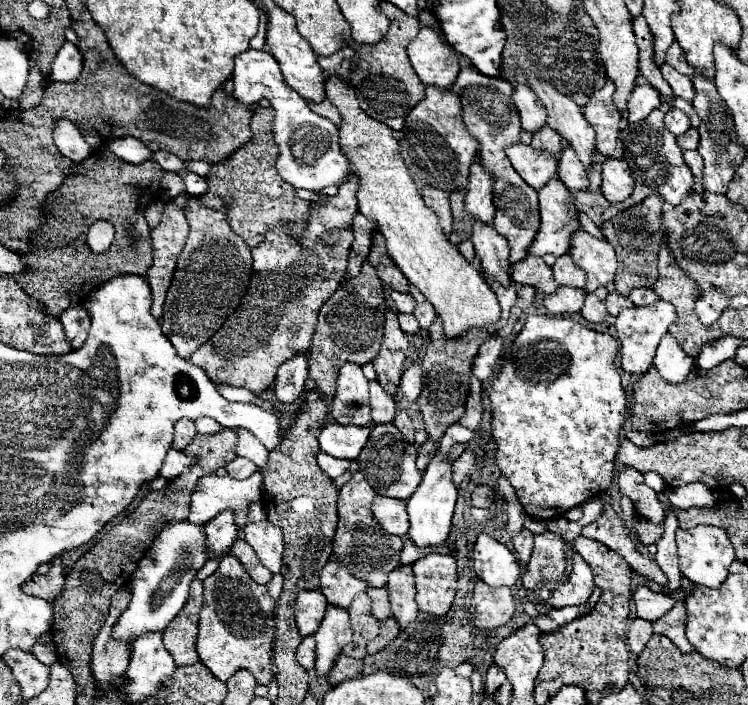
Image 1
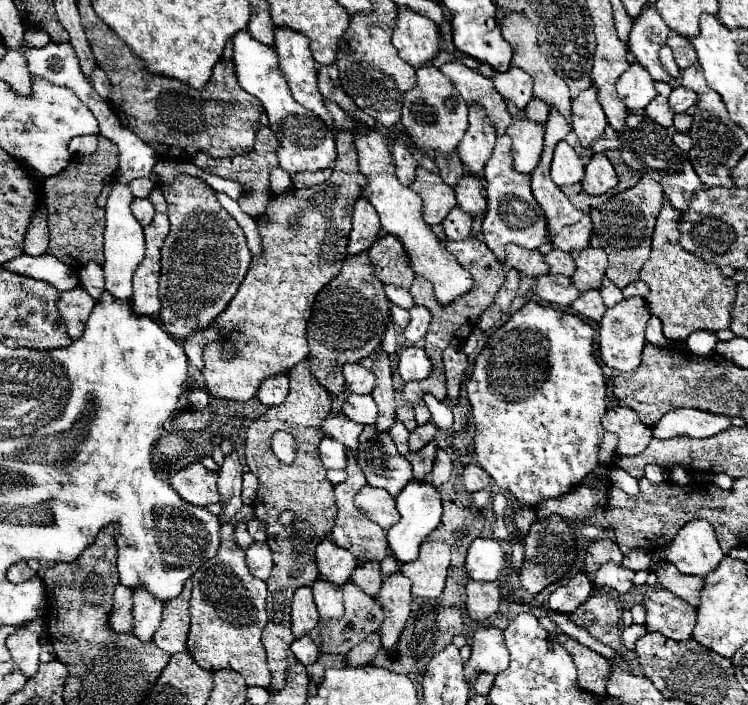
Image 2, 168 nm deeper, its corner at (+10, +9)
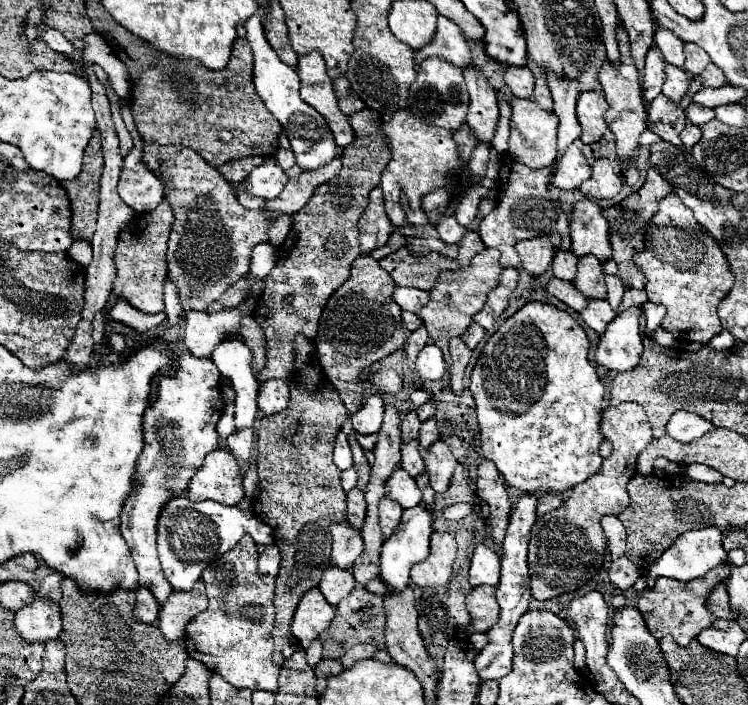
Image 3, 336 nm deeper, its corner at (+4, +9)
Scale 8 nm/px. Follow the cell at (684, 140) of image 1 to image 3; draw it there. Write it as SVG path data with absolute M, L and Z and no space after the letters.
M690 103L688 107L688 121L690 123L696 123L696 125L704 125L708 121L714 119L714 109L708 109L708 107L702 107L698 103Z

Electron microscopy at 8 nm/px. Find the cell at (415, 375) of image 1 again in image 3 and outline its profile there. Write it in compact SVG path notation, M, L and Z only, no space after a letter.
M428 343L416 359L416 369L420 371L422 379L442 379L442 375L446 371L442 351L434 343Z

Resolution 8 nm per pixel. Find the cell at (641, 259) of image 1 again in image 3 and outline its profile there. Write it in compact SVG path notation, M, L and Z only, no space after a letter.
M648 169L648 177L646 177L646 183L636 191L632 193L630 197L626 197L624 201L604 209L604 217L608 217L610 221L610 239L612 239L612 251L614 251L614 261L618 265L618 277L622 281L626 281L630 287L634 289L644 289L644 275L640 273L640 269L632 263L632 255L638 253L644 245L644 235L646 235L646 229L648 229L648 223L652 219L652 215L656 213L656 207L658 207L658 201L672 193L672 187L670 183L666 183L660 173L656 169Z

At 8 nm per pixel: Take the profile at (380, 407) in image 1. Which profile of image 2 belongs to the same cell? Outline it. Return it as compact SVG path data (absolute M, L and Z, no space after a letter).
M362 395L360 399L348 399L342 407L342 413L360 425L374 425L378 407L376 407L372 395Z

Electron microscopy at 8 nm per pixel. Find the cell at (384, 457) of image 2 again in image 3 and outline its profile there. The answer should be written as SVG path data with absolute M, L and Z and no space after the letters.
M396 469L394 475L390 475L386 483L386 495L400 503L402 509L416 507L422 501L422 491L418 489L416 481L410 475L406 475L404 469Z

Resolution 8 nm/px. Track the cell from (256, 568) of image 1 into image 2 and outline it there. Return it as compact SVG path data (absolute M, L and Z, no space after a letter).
M252 543L246 549L246 563L248 563L248 569L258 579L266 581L272 571L272 553L270 553L268 543Z

